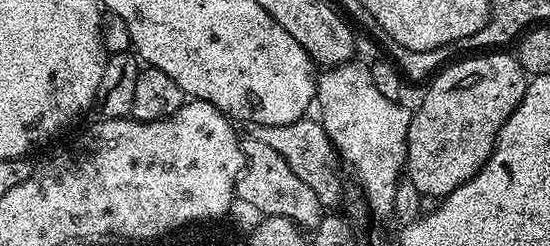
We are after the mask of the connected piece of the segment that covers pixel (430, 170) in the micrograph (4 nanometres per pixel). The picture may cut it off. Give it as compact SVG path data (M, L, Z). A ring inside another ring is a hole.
M487 51L482 55L467 55L462 59L456 60L454 63L448 64L446 67L438 70L434 74L433 80L426 86L427 94L419 101L419 106L414 106L411 114L411 122L409 123L409 135L407 136L407 160L405 162L405 177L411 180L411 185L419 193L424 193L427 197L435 197L434 199L442 199L450 195L458 185L463 185L470 177L475 175L477 171L487 162L489 155L495 150L495 140L499 137L499 132L503 124L509 119L509 115L513 115L515 108L521 103L521 99L527 90L529 74L521 67L518 56L507 54L507 51Z

